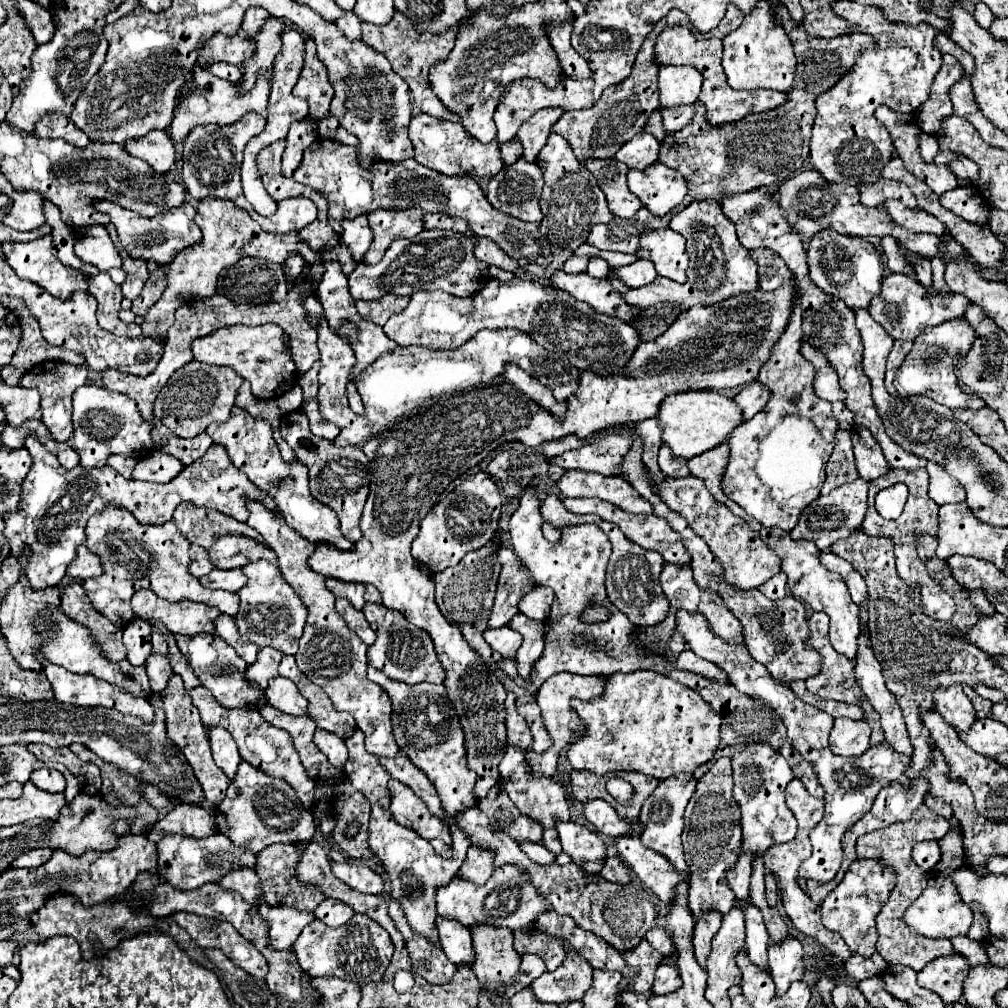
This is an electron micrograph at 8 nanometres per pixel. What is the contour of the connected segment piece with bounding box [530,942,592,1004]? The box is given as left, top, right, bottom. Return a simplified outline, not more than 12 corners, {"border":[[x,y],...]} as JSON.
{"border":[[568,942],[554,972],[530,984],[542,1002],[582,1000],[592,966]]}

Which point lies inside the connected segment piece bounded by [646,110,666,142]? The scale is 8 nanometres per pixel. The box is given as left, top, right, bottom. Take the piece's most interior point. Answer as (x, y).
(654, 126)

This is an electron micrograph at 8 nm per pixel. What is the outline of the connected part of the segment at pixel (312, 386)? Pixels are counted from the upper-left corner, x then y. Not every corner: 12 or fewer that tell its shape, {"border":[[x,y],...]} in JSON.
{"border":[[320,362],[300,378],[304,400],[318,394]]}

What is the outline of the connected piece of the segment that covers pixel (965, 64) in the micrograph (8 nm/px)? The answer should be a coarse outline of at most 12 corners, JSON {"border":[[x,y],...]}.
{"border":[[940,50],[962,64],[964,76],[972,78],[974,58],[964,50]]}

